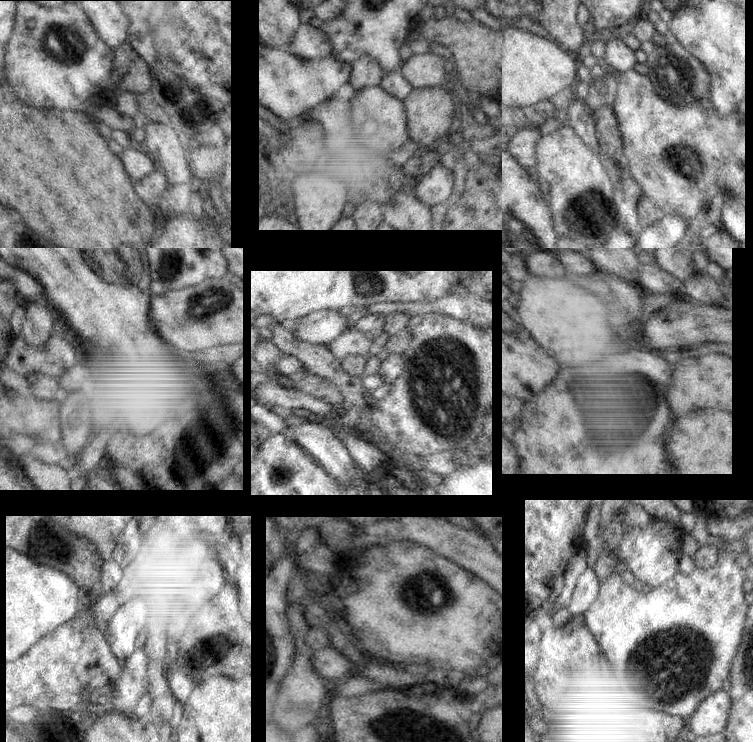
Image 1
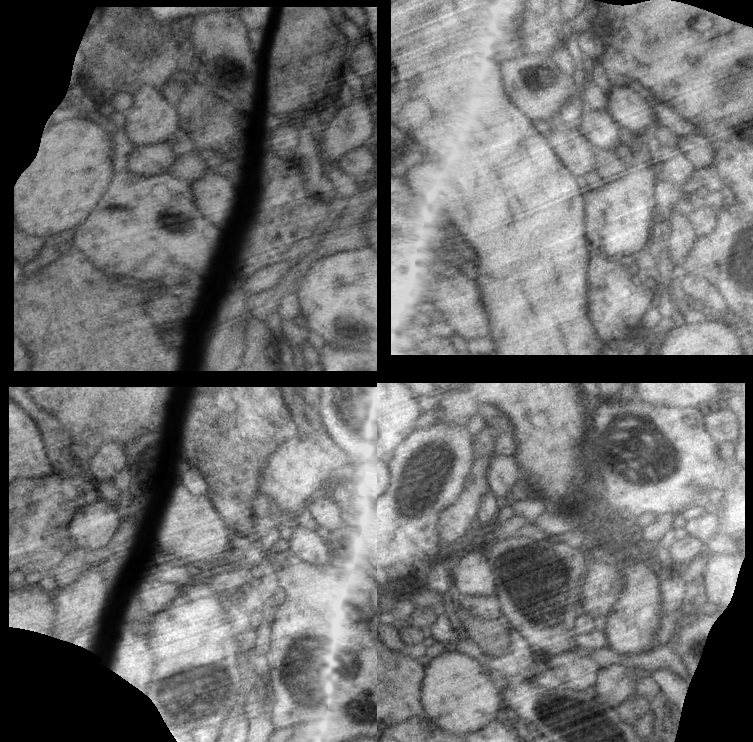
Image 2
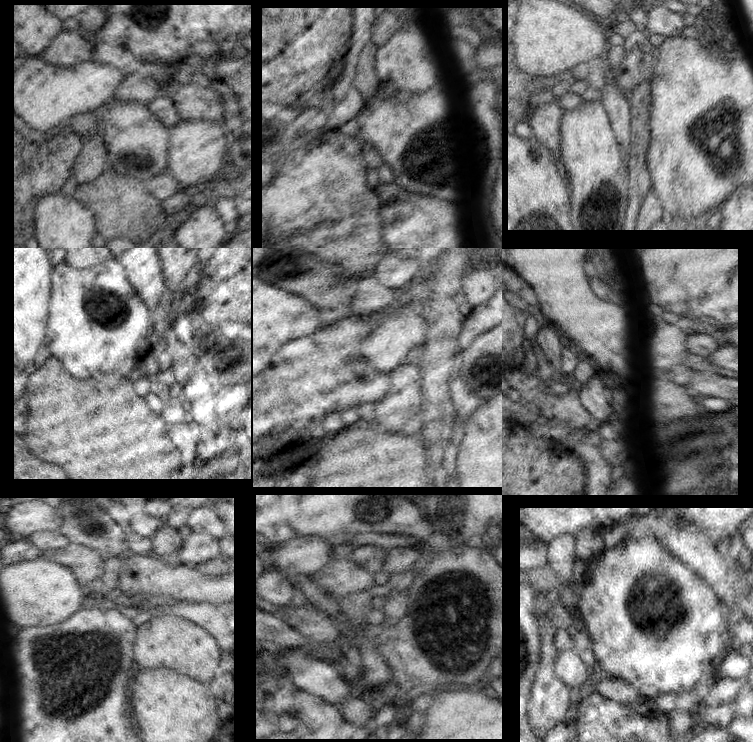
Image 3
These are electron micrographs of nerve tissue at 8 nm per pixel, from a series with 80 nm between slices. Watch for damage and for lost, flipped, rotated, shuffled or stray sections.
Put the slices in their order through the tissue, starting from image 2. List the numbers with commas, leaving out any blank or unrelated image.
2, 3, 1

